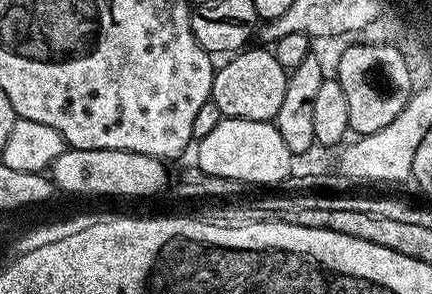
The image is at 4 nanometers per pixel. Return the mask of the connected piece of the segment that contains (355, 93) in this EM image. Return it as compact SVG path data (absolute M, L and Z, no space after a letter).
M350 46L344 51L336 66L336 80L348 98L348 119L355 134L375 133L388 127L409 103L412 90L405 61L396 46Z

